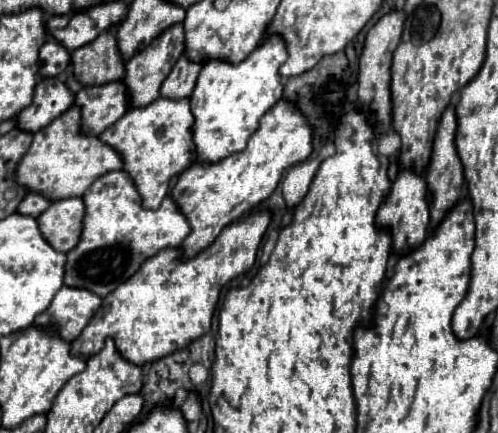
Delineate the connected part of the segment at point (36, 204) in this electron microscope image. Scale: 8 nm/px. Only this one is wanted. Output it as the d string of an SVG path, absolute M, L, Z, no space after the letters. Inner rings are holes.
M29 192L23 200L21 200L21 206L17 208L17 214L33 214L33 218L37 218L43 210L47 210L49 202L41 196L41 194L35 194L35 192Z

